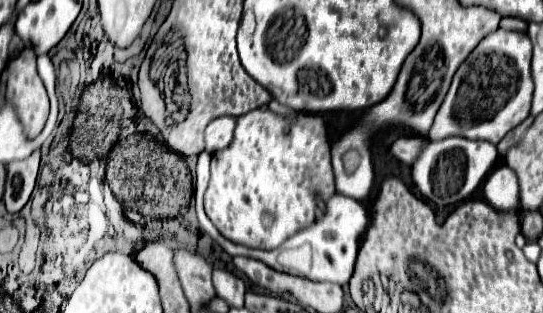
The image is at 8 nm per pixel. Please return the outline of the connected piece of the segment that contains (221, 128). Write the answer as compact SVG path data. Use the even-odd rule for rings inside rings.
M218 116L212 120L206 128L206 152L214 154L218 150L224 150L234 138L236 122L238 116Z

